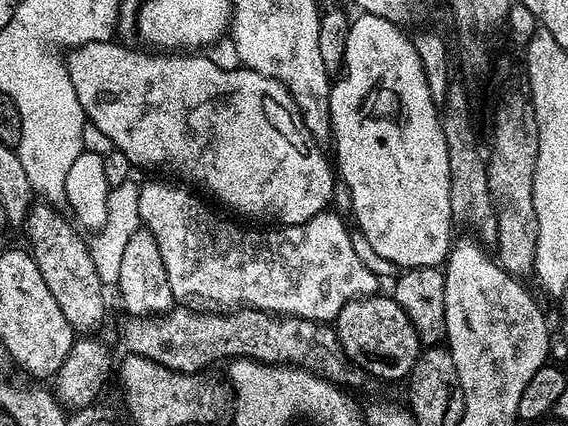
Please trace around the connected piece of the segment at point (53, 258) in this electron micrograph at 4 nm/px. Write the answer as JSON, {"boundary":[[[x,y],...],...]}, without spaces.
{"boundary":[[[45,201],[32,204],[23,224],[24,230],[27,230],[29,250],[70,327],[76,334],[93,335],[105,319],[105,285],[95,269],[88,242],[81,239],[71,221],[70,224],[56,211],[52,204]]]}

